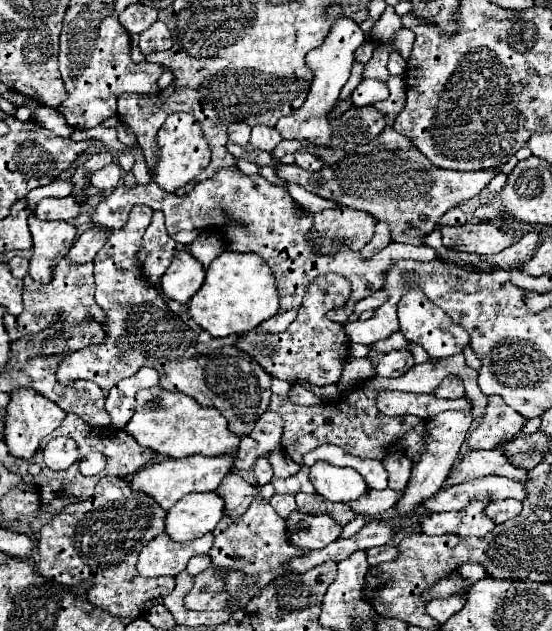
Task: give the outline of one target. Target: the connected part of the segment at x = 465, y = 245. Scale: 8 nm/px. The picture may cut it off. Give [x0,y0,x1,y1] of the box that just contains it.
[435,223,513,255]

